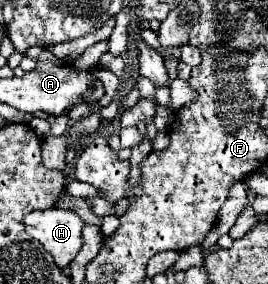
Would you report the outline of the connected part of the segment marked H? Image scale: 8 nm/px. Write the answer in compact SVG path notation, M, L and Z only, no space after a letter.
M62 208L36 210L24 216L24 224L26 232L54 256L58 268L66 268L84 244L84 222L78 218L76 212Z

